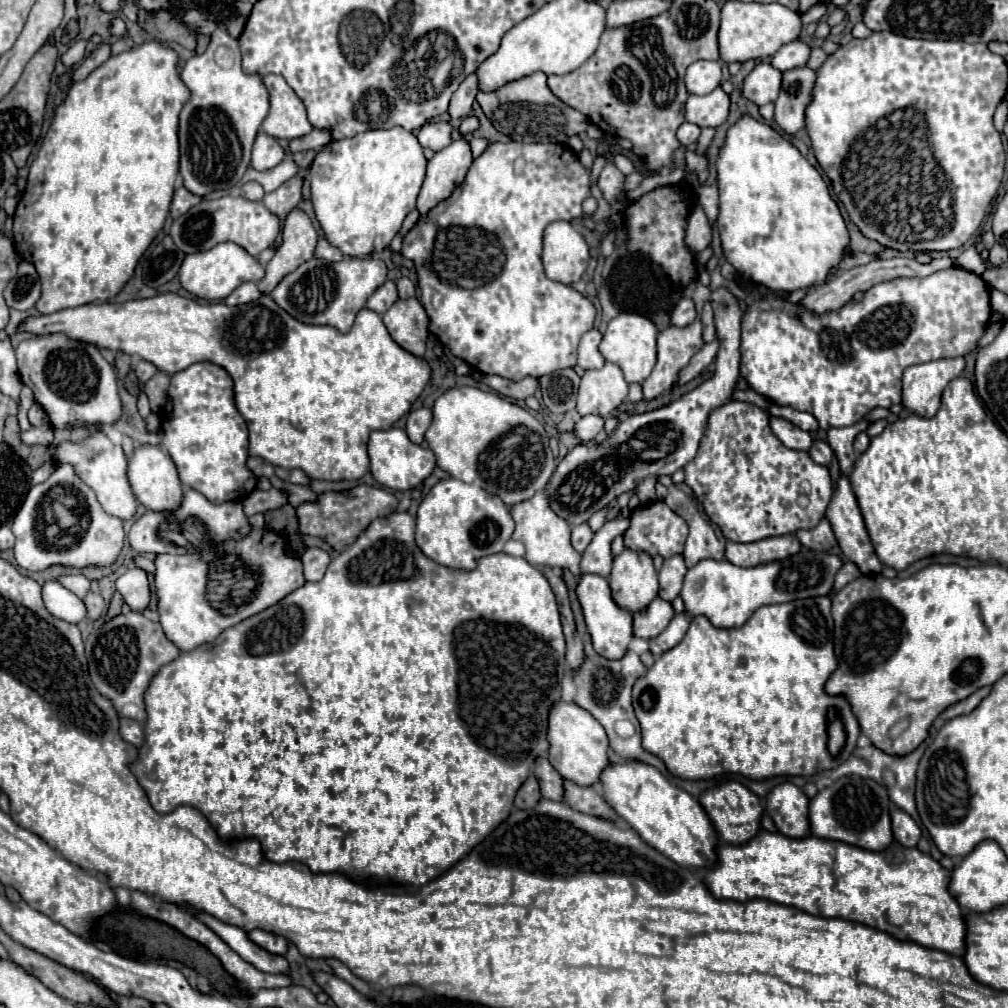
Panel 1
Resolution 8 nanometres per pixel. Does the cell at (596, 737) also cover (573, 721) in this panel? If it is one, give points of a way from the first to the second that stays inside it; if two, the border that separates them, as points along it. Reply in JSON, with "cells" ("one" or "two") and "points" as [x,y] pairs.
{"cells":"one","points":[[583,729]]}

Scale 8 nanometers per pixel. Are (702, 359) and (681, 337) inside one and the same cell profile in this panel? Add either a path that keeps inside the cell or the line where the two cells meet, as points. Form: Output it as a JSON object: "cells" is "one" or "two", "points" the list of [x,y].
{"cells":"two","points":[[675,385],[680,370],[688,365],[692,356],[697,354],[704,347],[705,343]]}

